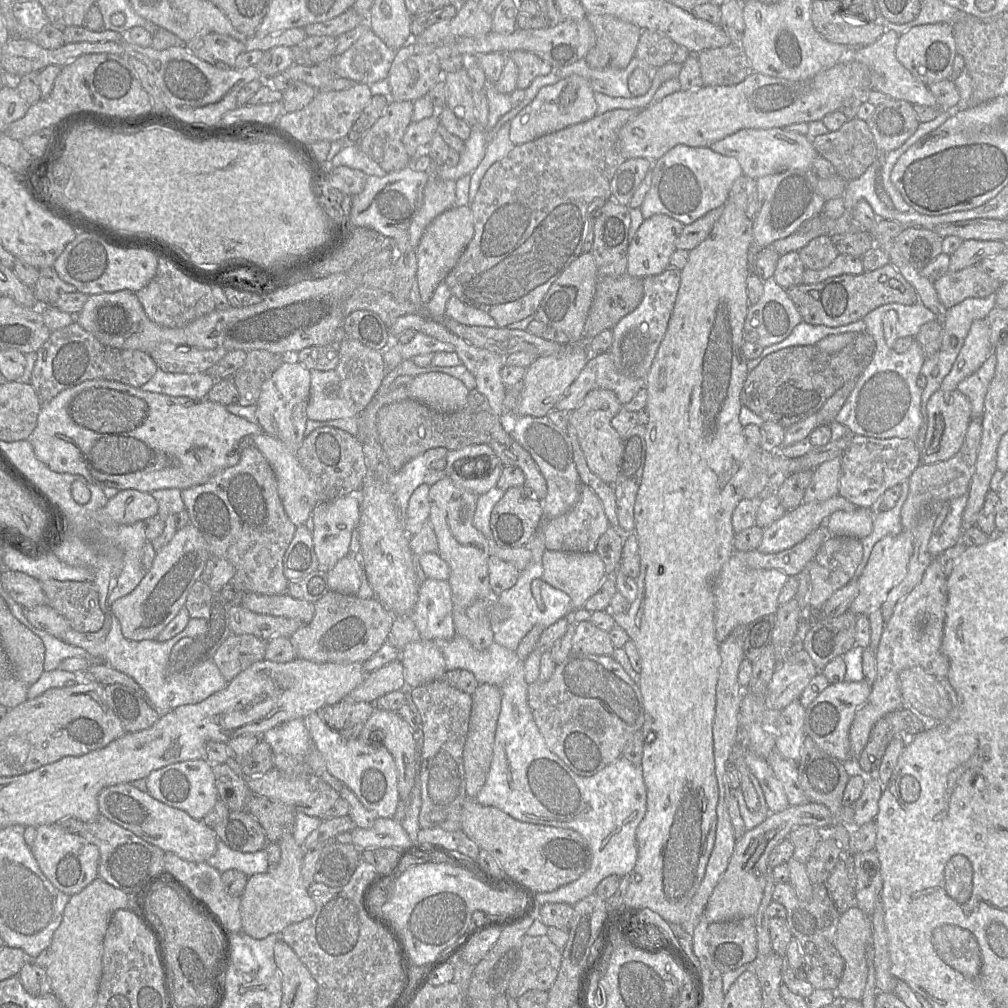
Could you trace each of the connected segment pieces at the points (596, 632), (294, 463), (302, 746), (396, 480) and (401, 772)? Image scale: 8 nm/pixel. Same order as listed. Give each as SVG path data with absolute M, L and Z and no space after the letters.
M589 621L576 624L572 638L572 655L611 656L613 651L609 633L598 629Z
M265 432L257 434L253 441L254 446L265 456L274 471L278 494L287 516L296 527L305 524L319 502L315 484L298 461L297 451L291 450L285 443Z
M304 718L284 722L263 733L260 740L270 745L275 769L287 776L313 774L305 765L312 739Z
M486 444L469 445L459 450L432 448L408 461L399 471L390 473L387 476L388 481L385 482L389 487L390 492L394 495L396 507L398 511L400 511L400 521L402 521L403 526L405 524L410 497L420 485L427 484L428 486L432 486L440 479L450 476L454 471L454 463L458 460L467 460L468 464L469 462L474 461L470 460L471 458L488 457L487 462L490 465L492 456L494 456L494 451Z
M377 708L365 723L358 739L366 744L373 743L377 738L375 730L381 733L381 744L395 760L400 799L408 801L417 774L417 743L414 734L397 712Z

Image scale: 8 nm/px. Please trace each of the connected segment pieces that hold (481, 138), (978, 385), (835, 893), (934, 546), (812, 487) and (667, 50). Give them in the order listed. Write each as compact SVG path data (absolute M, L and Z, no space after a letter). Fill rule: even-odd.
M478 126L471 127L471 134L464 141L464 149L455 167L437 165L436 175L443 180L457 181L471 174L482 161L486 153L486 130Z
M991 353L976 372L962 380L957 386L957 389L963 393L971 403L971 420L974 418L981 419L983 415L984 399L995 373L996 363L995 354Z
M842 859L836 864L825 886L829 897L841 914L857 904L855 884L851 881L848 867Z
M968 493L948 503L948 514L940 528L932 533L928 551L932 558L955 546L961 540L962 515L968 500Z
M836 457L812 470L812 479L803 497L804 503L820 502L838 495L840 465L841 457Z
M642 30L635 57L658 69L672 61L677 44L665 34Z

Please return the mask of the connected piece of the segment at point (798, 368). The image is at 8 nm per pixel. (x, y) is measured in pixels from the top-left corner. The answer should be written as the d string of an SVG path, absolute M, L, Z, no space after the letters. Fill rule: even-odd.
M867 332L857 336L843 349L834 354L821 352L816 345L790 346L766 356L745 379L740 401L763 421L775 422L785 429L817 413L824 403L850 380L858 379L869 365L875 351L875 342Z

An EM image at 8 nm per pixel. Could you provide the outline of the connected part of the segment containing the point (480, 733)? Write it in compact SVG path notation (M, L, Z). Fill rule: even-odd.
M481 684L472 695L469 730L463 750L463 765L466 779L466 794L475 798L486 782L493 757L494 737L501 711L501 691L497 686Z

